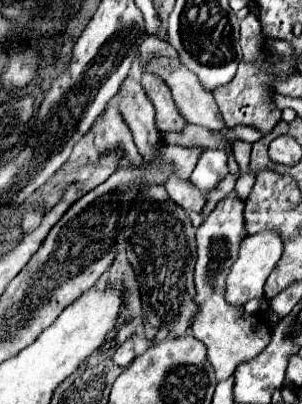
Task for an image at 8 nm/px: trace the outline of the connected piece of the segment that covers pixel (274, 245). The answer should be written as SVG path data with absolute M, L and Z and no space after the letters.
M262 231L256 235L244 237L240 243L238 259L234 261L234 265L230 267L230 273L226 277L226 301L228 301L228 305L244 305L250 299L260 299L260 309L266 311L268 303L264 299L262 287L264 287L268 275L272 273L274 265L278 263L280 255L282 255L282 241L280 241L278 233Z

